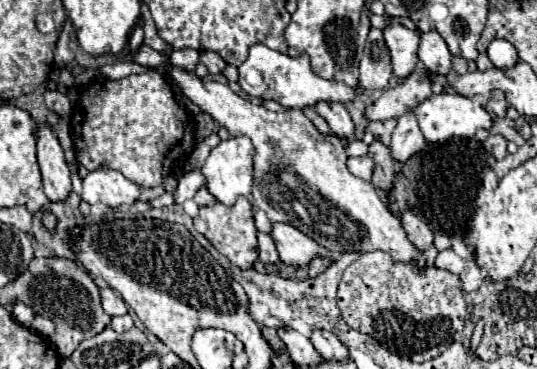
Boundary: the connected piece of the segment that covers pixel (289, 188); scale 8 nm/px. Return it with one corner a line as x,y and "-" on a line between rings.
142,44
134,52
134,62
158,70
172,78
172,82
196,104
210,114
230,136
246,134
254,148
254,206
262,208
272,222
288,222
300,228
306,236
316,240
330,252
372,252
384,250
396,262
410,262
418,266
434,264
438,250
432,246
424,254
408,242
400,220
378,198
376,188
350,174
346,168
346,150
338,136
320,134
302,110
270,112
262,104
252,104
234,93
226,84
198,78
194,72
172,66
166,54

